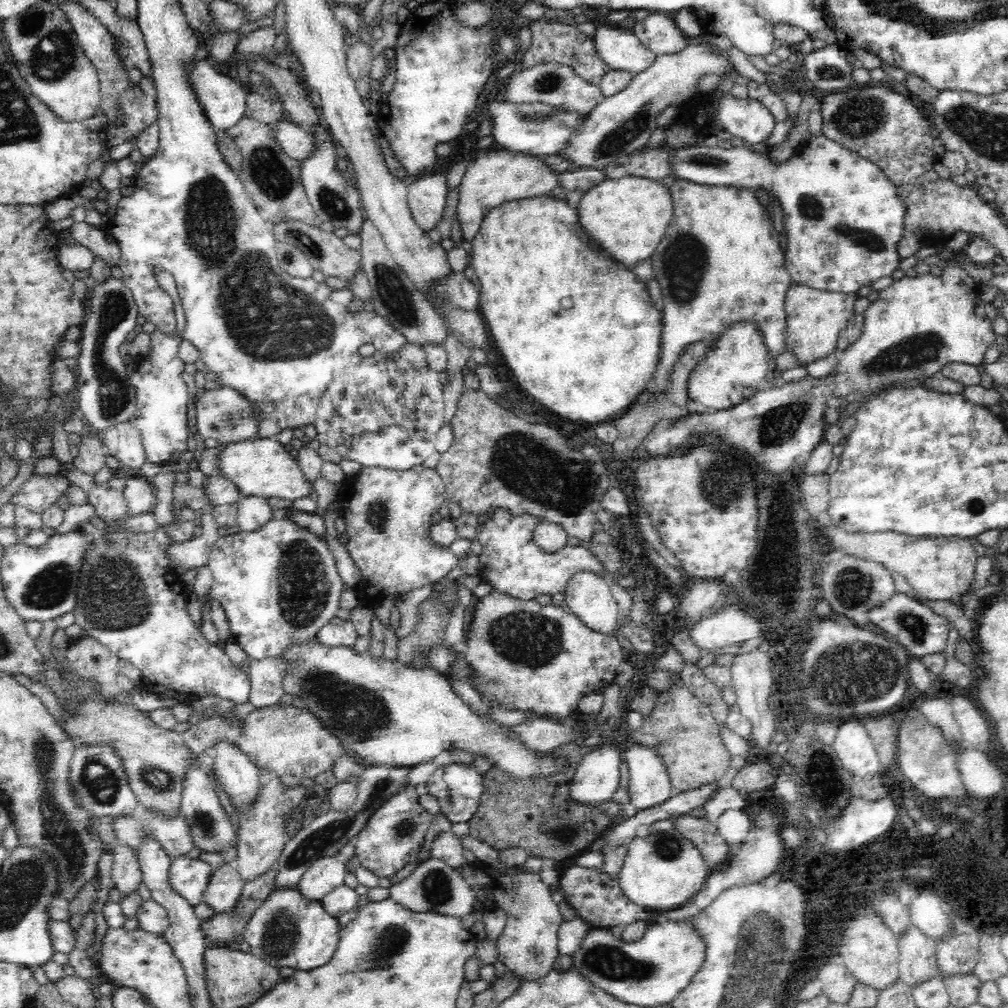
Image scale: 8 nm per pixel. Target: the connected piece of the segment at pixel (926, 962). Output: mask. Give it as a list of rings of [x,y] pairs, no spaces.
[[[910,926],[899,939],[899,979],[908,986],[918,986],[939,976],[936,942],[917,926]]]

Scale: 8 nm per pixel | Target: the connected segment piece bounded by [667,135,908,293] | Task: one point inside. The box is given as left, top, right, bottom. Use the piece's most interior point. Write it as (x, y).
(844, 217)

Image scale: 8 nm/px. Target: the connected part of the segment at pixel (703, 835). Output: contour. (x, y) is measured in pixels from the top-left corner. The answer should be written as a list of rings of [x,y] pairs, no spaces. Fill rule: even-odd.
[[[686,814],[678,816],[674,828],[694,843],[711,870],[725,865],[729,846],[718,834],[716,824],[706,818],[700,819]]]

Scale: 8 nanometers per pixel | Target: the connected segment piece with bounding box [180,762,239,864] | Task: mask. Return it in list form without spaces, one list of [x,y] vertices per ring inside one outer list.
[[[199,762],[194,765],[193,769],[189,770],[183,782],[180,814],[190,826],[191,841],[194,843],[194,848],[199,848],[203,852],[218,852],[220,856],[224,857],[226,863],[234,864],[238,856],[237,844],[239,839],[236,839],[236,830],[230,822],[230,816],[226,814],[220,799],[212,788],[210,777],[208,771]]]

